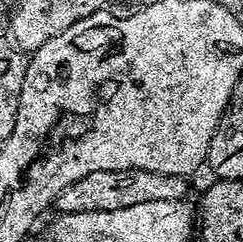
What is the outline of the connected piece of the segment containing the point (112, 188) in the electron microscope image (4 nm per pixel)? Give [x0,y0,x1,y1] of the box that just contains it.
[55,170,189,213]

